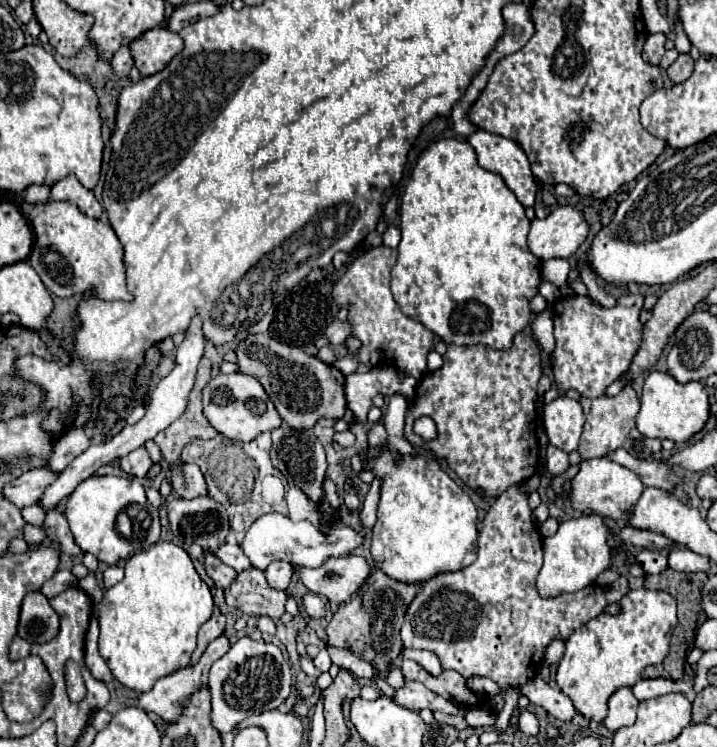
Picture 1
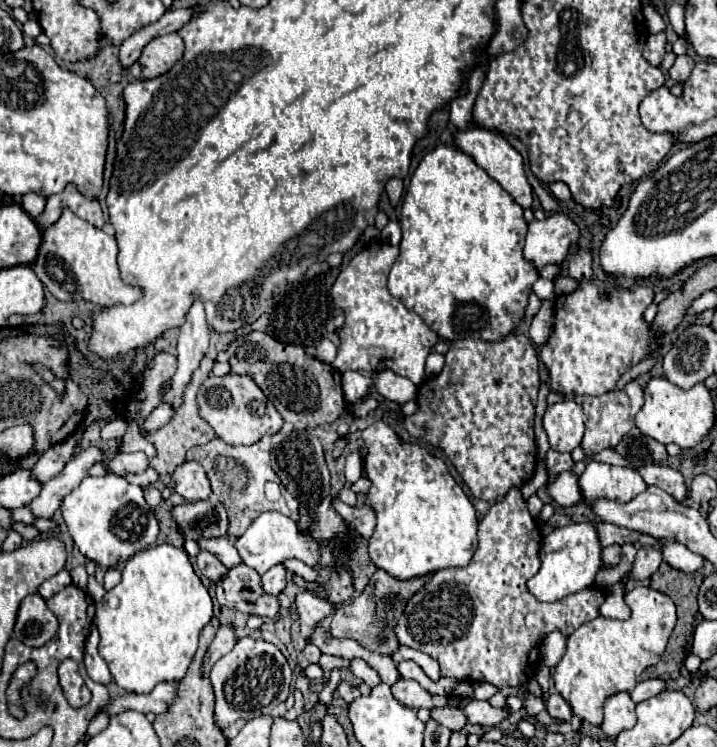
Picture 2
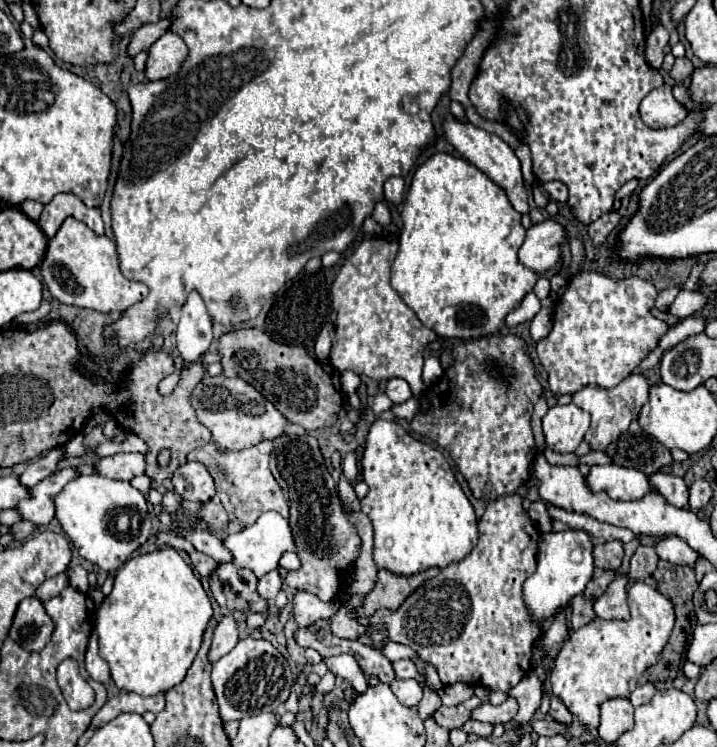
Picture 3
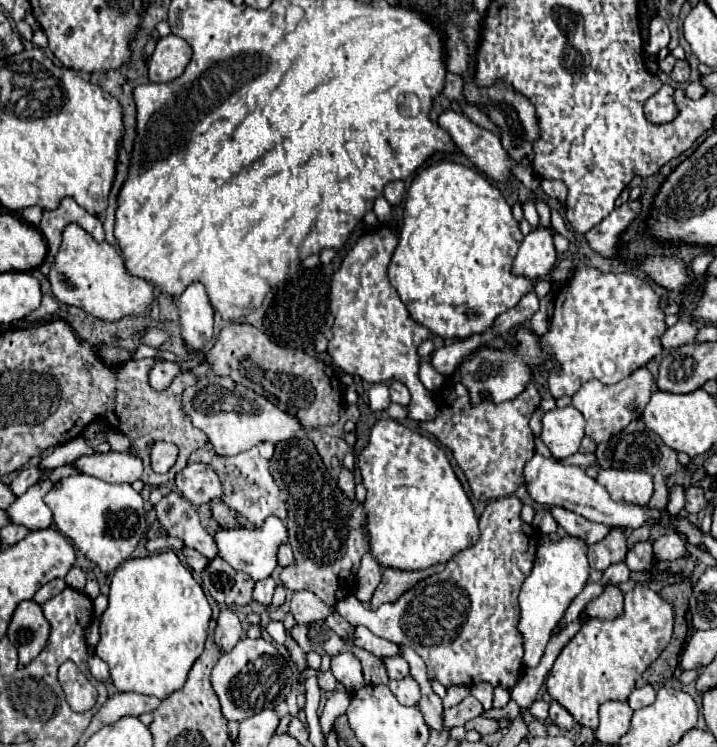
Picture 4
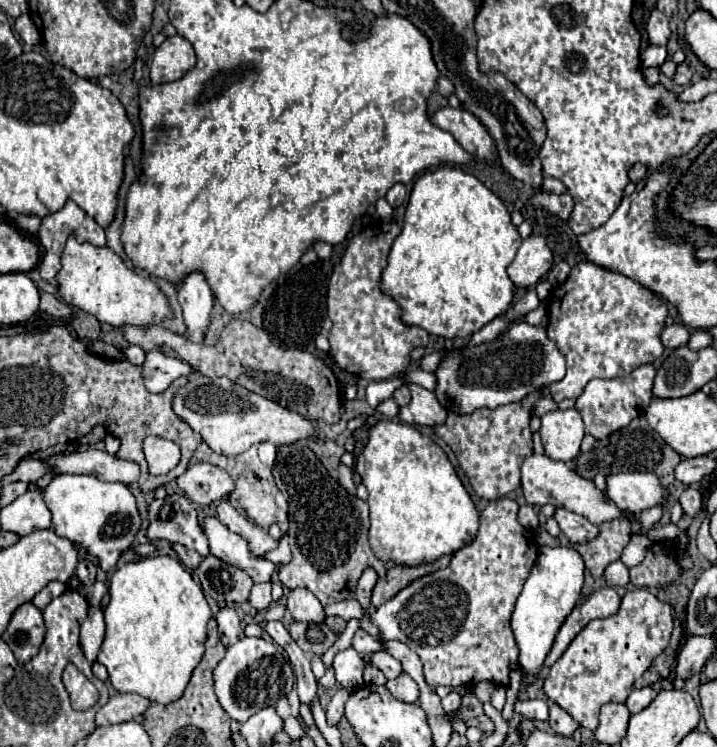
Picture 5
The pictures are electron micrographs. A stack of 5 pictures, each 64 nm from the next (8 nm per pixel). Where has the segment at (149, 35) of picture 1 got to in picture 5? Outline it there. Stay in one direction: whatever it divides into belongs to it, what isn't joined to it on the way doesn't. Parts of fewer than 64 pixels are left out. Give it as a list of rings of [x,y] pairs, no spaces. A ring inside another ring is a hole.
[[[170,36],[162,46],[158,46],[152,66],[150,80],[152,84],[166,84],[184,78],[188,70],[196,66],[196,52],[188,40],[182,36]]]

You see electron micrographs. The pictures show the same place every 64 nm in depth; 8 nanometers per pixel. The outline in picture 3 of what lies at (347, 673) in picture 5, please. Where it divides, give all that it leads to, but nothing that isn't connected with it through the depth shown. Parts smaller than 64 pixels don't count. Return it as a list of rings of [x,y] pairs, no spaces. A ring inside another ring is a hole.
[[[344,654],[344,656],[332,656],[332,658],[328,658],[326,664],[328,664],[328,670],[334,676],[346,680],[356,692],[364,692],[364,688],[368,688],[366,676],[364,676],[364,672],[358,666],[358,662],[356,662],[354,656],[348,656],[348,654]]]

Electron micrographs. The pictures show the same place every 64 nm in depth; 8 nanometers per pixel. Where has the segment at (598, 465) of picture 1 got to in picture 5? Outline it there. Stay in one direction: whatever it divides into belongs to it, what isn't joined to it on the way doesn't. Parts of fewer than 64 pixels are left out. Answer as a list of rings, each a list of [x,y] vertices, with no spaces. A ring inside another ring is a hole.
[[[628,472],[608,476],[608,498],[618,508],[628,508],[640,514],[646,508],[664,504],[668,500],[668,488],[662,486],[658,476],[652,472]]]

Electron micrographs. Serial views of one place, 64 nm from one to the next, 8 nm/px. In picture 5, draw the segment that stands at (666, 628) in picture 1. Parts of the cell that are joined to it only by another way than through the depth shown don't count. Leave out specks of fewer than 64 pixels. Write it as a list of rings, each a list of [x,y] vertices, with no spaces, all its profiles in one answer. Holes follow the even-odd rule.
[[[636,588],[624,594],[620,602],[620,610],[614,616],[598,618],[586,624],[580,634],[572,640],[566,652],[556,660],[544,680],[544,694],[556,702],[562,710],[566,710],[582,728],[594,730],[598,726],[598,710],[608,702],[624,702],[632,692],[634,680],[642,676],[652,660],[668,646],[672,634],[672,608],[666,602],[660,602],[646,588]]]

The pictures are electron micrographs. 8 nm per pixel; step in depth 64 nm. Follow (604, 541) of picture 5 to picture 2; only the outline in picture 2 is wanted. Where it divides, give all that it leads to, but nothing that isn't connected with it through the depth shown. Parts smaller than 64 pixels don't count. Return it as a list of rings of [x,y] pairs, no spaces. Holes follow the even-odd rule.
[[[612,544],[612,546],[602,548],[602,564],[604,564],[606,568],[616,566],[616,564],[620,562],[620,554],[622,554],[622,550],[620,550],[618,544]]]

